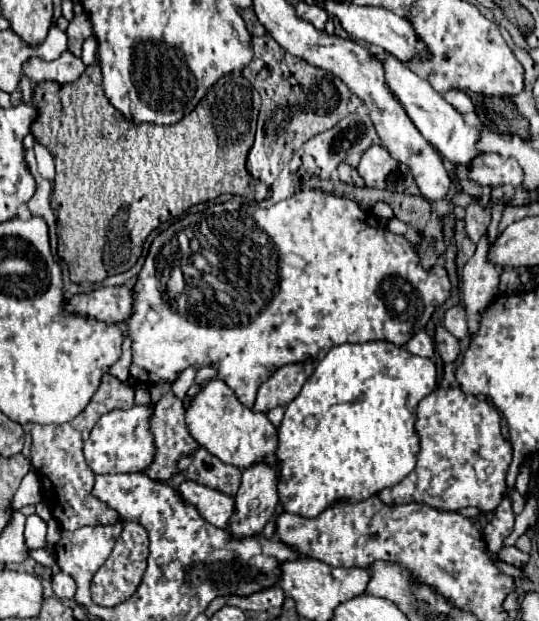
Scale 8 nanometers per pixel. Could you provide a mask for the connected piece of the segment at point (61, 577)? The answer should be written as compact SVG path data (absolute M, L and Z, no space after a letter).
M59 571L53 575L53 591L59 599L71 599L75 595L75 581L71 575Z

